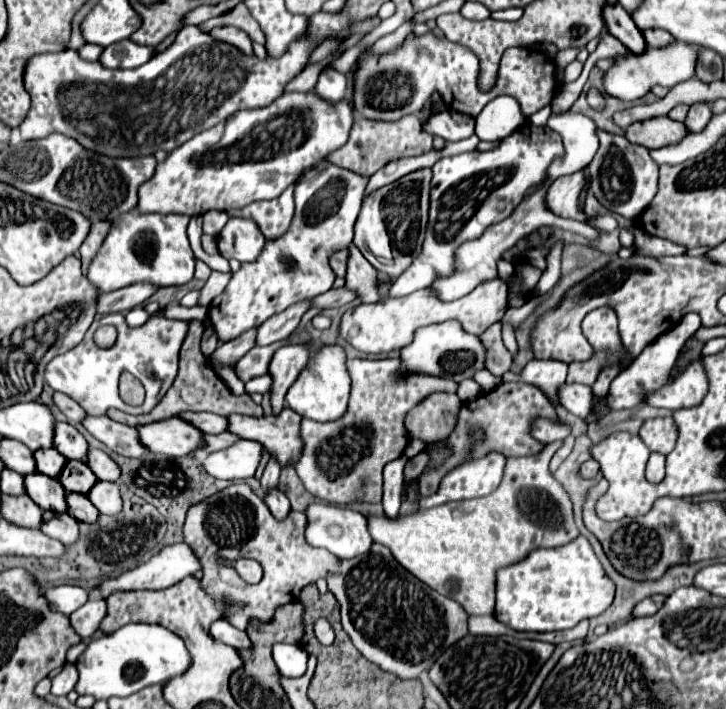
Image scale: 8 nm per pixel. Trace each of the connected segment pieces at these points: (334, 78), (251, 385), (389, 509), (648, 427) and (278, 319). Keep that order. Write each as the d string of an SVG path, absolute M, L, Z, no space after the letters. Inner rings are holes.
M326 67L326 69L322 69L314 91L320 97L326 97L326 101L340 101L346 91L346 75L336 71L334 67Z
M260 375L260 377L254 377L254 379L250 379L246 383L246 393L248 395L252 395L252 393L268 393L270 385L272 385L270 375Z
M398 457L396 461L390 461L384 467L384 513L388 517L398 517L398 509L400 509L400 493L404 487L404 477L402 477L402 469L406 465L406 457Z
M656 417L656 419L646 419L638 435L650 451L668 455L676 445L678 429L676 423L670 421L670 417Z
M304 299L304 301L298 301L296 305L290 305L286 311L266 319L258 327L258 345L272 345L276 341L288 339L298 329L300 319L310 309L310 305L312 305L312 299Z

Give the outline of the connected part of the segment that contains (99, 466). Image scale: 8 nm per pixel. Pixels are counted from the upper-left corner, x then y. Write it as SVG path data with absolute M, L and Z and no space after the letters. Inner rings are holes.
M88 449L86 453L86 465L92 469L92 473L98 479L104 481L118 481L120 473L118 473L118 465L110 459L108 453L104 453L102 449Z

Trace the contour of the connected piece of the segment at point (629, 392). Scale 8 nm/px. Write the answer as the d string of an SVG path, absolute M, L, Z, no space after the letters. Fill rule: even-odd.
M688 313L686 317L682 317L682 321L666 331L662 337L658 337L654 343L650 343L636 359L634 363L630 363L630 367L626 367L610 385L610 407L612 411L620 409L620 407L638 407L642 403L644 393L648 393L650 389L658 389L658 385L662 385L662 381L666 381L666 377L672 373L672 367L678 359L680 349L684 347L684 343L700 329L700 317L696 313Z

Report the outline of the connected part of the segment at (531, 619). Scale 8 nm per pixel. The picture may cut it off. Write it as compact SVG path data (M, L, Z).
M576 537L574 541L554 549L534 549L522 561L498 569L494 617L502 623L508 623L516 631L540 631L540 633L560 631L560 629L572 629L582 619L592 619L600 615L610 607L612 599L614 599L614 583L606 577L588 539Z

